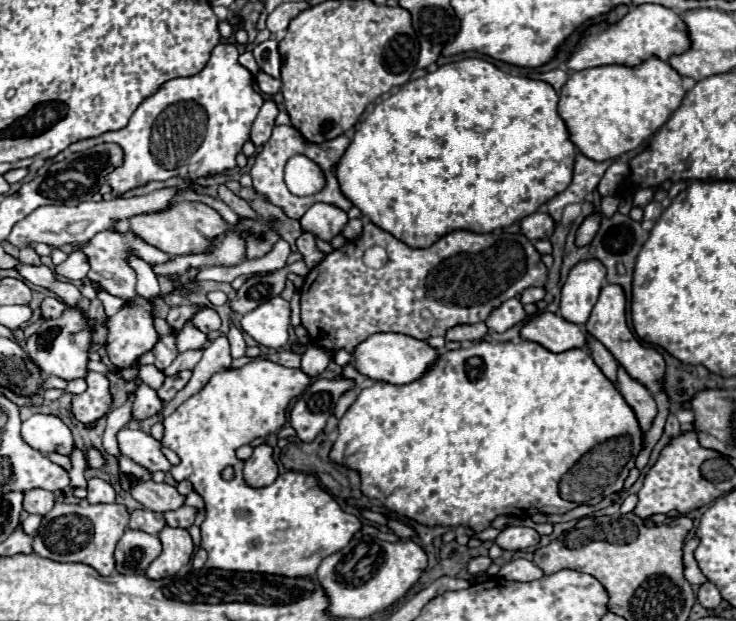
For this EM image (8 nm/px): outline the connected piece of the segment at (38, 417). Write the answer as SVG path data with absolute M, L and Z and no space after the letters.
M34 413L34 415L30 415L28 419L22 421L22 439L24 439L30 447L34 447L34 449L38 449L38 451L42 451L42 453L52 453L52 451L56 451L56 453L62 453L62 455L70 455L72 449L74 449L72 433L70 433L70 429L64 425L64 421L62 421L60 417L56 417L56 415L46 415L46 413Z

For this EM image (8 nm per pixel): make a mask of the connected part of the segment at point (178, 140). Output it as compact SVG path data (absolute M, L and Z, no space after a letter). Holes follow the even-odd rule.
M226 41L218 43L198 75L162 83L150 99L138 105L126 127L76 141L68 149L86 151L104 141L118 143L124 149L124 165L106 177L114 195L148 181L166 181L174 175L196 179L232 169L236 167L236 153L240 153L248 141L250 127L264 103L252 79L254 75L238 63L236 45ZM192 171L196 171L196 175L192 175Z

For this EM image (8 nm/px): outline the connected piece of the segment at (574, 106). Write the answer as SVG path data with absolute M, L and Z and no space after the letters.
M650 57L636 67L602 65L576 71L560 91L558 113L566 121L574 145L590 159L616 159L652 137L680 107L686 91L666 61Z

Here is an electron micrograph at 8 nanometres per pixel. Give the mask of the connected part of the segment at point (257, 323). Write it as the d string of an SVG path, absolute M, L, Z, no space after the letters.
M282 297L268 299L262 307L246 313L240 319L242 329L258 343L270 349L280 349L288 343L290 305Z

